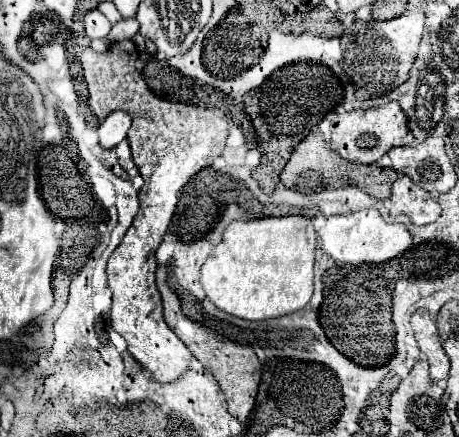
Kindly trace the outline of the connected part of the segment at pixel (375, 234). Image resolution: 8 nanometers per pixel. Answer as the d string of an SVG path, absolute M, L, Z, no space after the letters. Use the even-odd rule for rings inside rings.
M371 207L371 209L363 209L357 213L349 213L349 215L337 215L337 239L325 239L323 251L337 263L349 263L349 265L375 263L377 265L397 255L403 255L411 245L413 245L413 237L403 223L387 223L379 215L379 211ZM351 215L367 215L367 225L355 225L355 221L351 221ZM389 237L391 241L395 237L397 247L389 247Z

